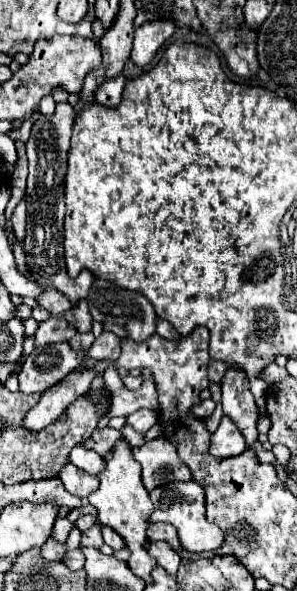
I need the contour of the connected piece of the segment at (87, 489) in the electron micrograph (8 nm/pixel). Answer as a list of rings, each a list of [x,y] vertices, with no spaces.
[[[67,463],[63,465],[63,469],[59,471],[59,479],[63,481],[65,489],[71,493],[71,495],[77,495],[77,497],[87,497],[89,493],[93,493],[97,487],[99,487],[99,479],[95,475],[89,475],[89,473],[83,473],[79,467]]]

